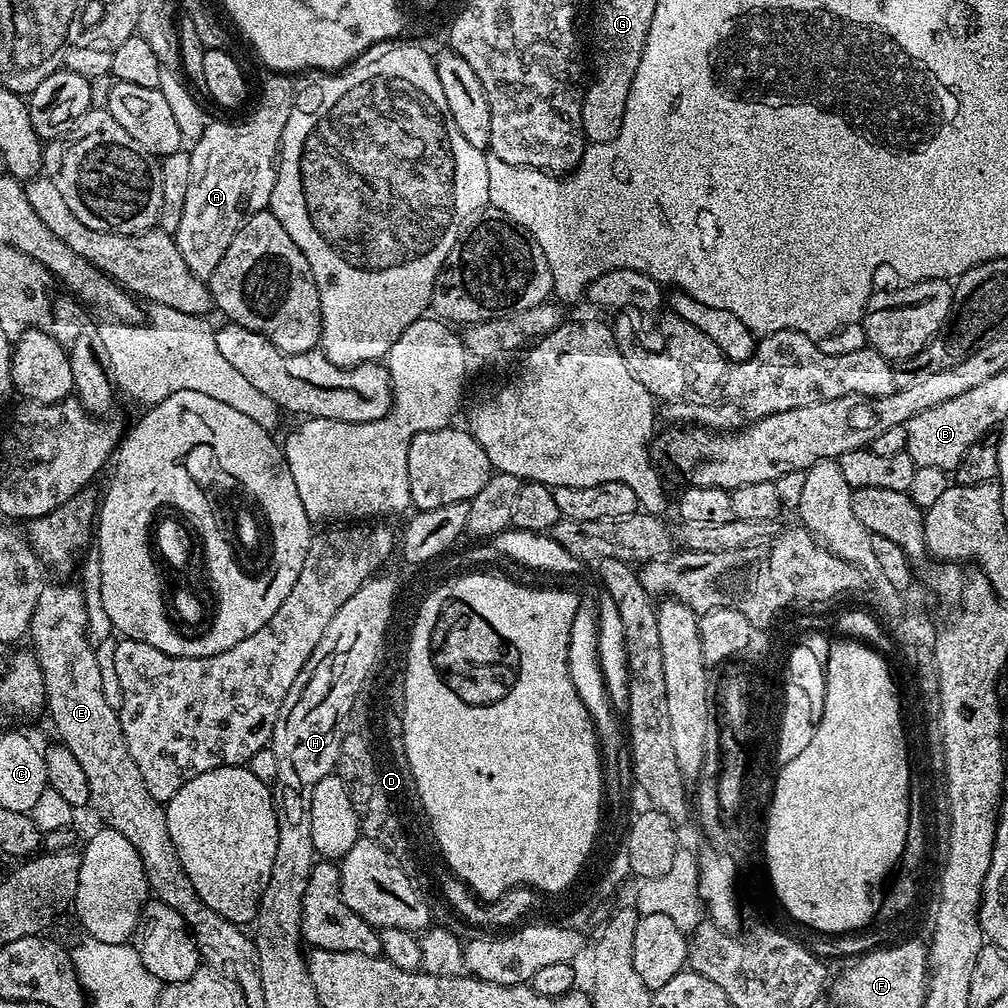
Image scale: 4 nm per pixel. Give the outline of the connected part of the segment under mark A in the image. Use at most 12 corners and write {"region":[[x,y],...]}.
{"region":[[293,81],[249,120],[205,123],[174,235],[212,276],[246,213],[271,205]]}

